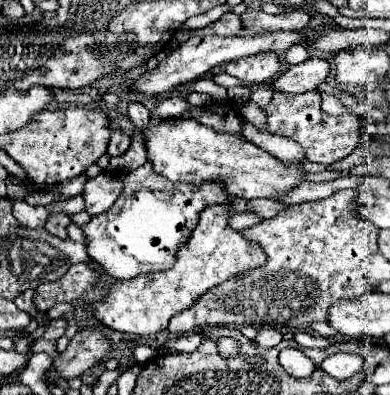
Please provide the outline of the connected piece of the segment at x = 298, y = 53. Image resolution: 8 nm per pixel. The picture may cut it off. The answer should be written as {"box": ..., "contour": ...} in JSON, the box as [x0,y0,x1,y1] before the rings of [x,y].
{"box":[284,45,308,65],"contour":[[[296,45],[296,47],[292,47],[292,49],[286,53],[284,61],[286,61],[288,65],[295,65],[300,61],[305,61],[306,57],[308,57],[308,53],[304,51],[304,47],[302,47],[302,45]]]}

